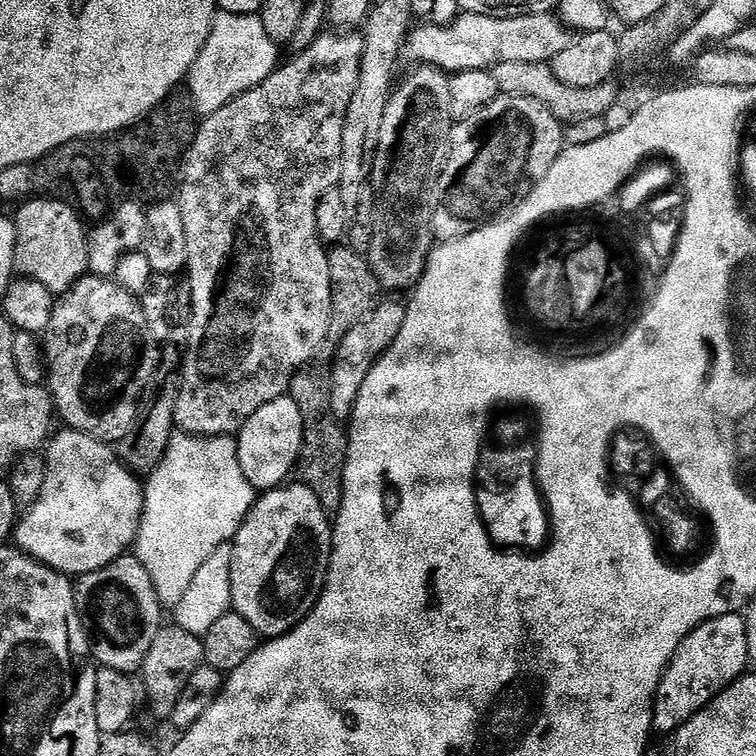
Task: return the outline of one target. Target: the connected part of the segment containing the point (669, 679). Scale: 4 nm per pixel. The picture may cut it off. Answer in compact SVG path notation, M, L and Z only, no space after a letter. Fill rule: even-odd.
M731 612L700 624L678 646L674 658L664 669L664 676L652 701L652 727L667 734L681 728L694 714L698 714L722 690L745 675L749 667L746 619Z

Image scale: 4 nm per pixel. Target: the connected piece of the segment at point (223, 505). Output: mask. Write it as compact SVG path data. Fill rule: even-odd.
M187 434L173 435L170 446L166 450L166 454L162 458L162 462L147 477L144 484L144 513L140 519L140 529L136 535L134 545L134 554L142 562L142 566L146 566L146 570L150 574L150 582L154 582L154 590L158 594L161 605L165 609L175 610L178 602L182 602L182 598L186 595L186 589L190 587L194 574L198 574L202 562L206 562L206 558L210 558L210 554L214 554L214 550L218 550L218 546L231 542L236 537L236 532L242 526L242 522L248 516L248 512L252 505L258 499L257 489L250 486L250 482L242 474L242 462L238 462L238 450L236 449L235 439L231 436L189 436Z

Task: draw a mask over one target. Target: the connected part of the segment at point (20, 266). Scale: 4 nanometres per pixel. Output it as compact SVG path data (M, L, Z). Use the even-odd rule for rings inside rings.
M28 198L14 213L17 242L14 246L15 275L42 282L53 294L70 291L88 272L88 234L79 211L51 198Z

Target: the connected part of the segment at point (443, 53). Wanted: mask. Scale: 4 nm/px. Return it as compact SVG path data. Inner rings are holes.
M466 12L450 24L424 22L413 27L402 53L412 66L435 66L449 74L466 70L493 69L506 62L547 64L573 42L573 33L552 14L487 16Z

